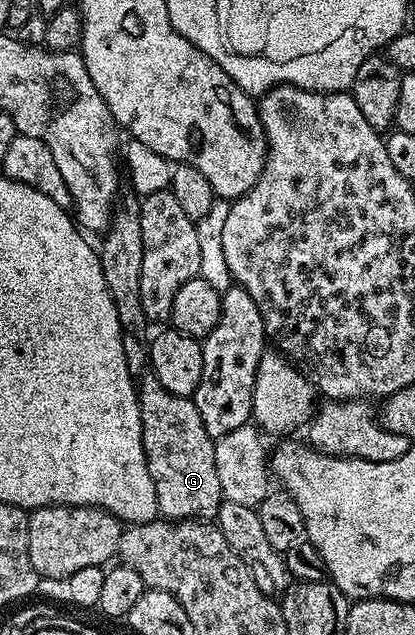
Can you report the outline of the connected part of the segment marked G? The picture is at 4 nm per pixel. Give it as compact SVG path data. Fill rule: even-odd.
M153 373L137 380L142 444L148 473L156 485L158 515L167 521L212 521L224 501L216 474L214 440L196 409L193 398L173 395L160 385Z

